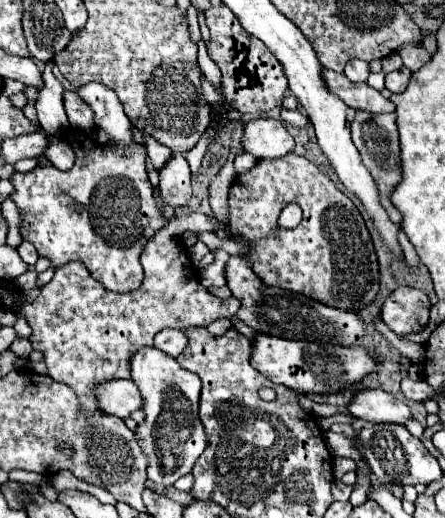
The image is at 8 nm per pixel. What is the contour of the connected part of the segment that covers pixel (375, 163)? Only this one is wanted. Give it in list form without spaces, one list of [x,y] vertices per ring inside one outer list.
[[[356,111],[356,119],[352,123],[352,141],[360,153],[360,159],[364,163],[364,167],[370,171],[376,187],[378,187],[378,193],[380,193],[380,205],[386,209],[390,221],[398,227],[398,241],[404,249],[404,255],[406,255],[406,261],[408,265],[416,267],[418,265],[418,255],[412,247],[412,243],[408,241],[406,233],[402,231],[402,213],[392,205],[390,201],[390,195],[392,191],[396,189],[396,185],[400,183],[402,179],[402,163],[400,163],[400,137],[398,137],[398,127],[396,127],[396,113],[366,113],[366,111]]]

